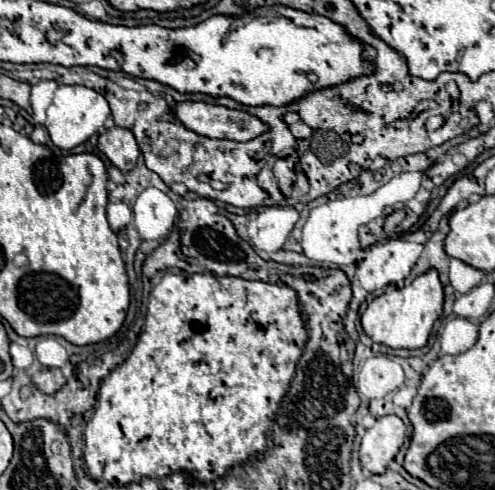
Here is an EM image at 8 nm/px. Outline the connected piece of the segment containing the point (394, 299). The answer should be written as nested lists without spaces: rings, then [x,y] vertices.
[[[430,269],[418,275],[412,281],[412,285],[388,291],[376,297],[372,303],[368,303],[366,311],[362,313],[362,329],[376,343],[382,343],[394,349],[398,347],[420,349],[428,343],[432,325],[442,313],[442,303],[444,303],[444,291],[438,279],[438,271]]]

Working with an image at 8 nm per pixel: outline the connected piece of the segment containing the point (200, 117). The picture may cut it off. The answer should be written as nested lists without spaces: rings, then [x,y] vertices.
[[[176,103],[174,115],[194,133],[214,139],[250,141],[268,131],[268,125],[258,117],[206,103]]]

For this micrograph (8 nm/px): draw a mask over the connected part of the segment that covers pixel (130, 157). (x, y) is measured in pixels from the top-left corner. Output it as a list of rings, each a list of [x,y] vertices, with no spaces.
[[[106,127],[98,137],[98,149],[124,173],[136,165],[140,155],[134,135],[122,127]]]

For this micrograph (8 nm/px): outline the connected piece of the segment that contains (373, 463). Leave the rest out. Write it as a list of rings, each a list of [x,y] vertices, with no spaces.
[[[386,415],[370,427],[360,445],[360,465],[370,473],[384,473],[406,439],[406,425],[398,415]]]

